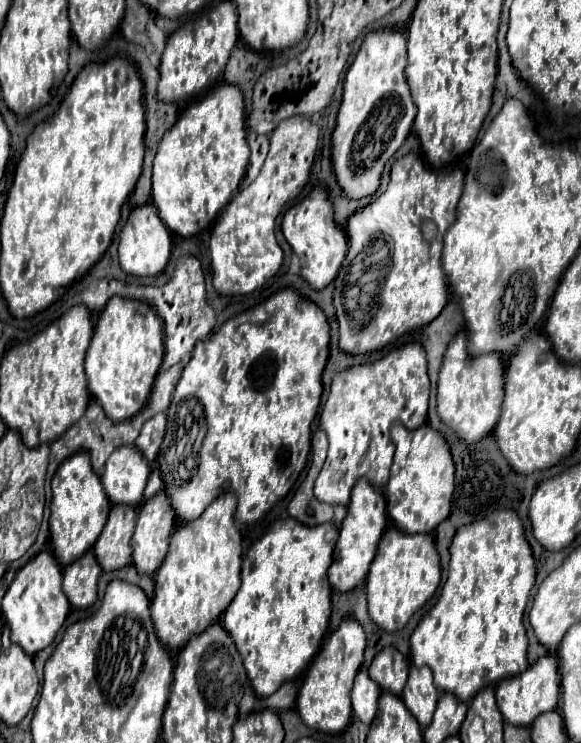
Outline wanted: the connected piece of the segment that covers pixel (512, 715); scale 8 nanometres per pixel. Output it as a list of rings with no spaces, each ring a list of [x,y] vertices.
[[[550,655],[540,657],[532,667],[524,671],[524,675],[516,675],[516,679],[504,679],[504,683],[498,683],[496,701],[504,721],[516,727],[528,727],[540,713],[556,709],[560,701],[560,677],[556,659]]]

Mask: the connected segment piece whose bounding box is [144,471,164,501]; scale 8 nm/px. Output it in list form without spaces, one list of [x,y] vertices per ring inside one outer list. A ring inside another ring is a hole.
[[[152,471],[150,479],[148,479],[148,487],[146,487],[146,491],[144,491],[144,501],[152,499],[156,493],[160,493],[162,487],[164,487],[164,483],[162,483],[160,473],[158,473],[158,471]]]

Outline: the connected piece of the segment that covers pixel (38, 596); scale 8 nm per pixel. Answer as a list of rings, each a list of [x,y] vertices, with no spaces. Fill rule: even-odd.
[[[40,551],[40,555],[30,559],[28,565],[16,573],[16,579],[2,599],[2,615],[12,629],[12,641],[20,643],[28,655],[36,655],[54,641],[68,611],[70,603],[62,591],[62,571],[56,557],[48,551]]]

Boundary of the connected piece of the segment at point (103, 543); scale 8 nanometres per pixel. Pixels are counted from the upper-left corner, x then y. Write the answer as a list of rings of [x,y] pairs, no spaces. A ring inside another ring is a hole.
[[[112,507],[104,531],[100,533],[94,555],[102,571],[116,571],[130,565],[132,559],[132,535],[136,527],[136,509],[134,507]]]

